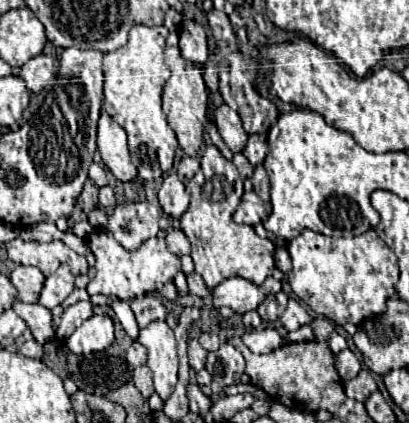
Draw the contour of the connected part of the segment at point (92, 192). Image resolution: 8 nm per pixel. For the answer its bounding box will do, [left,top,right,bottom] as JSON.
[77,180,97,214]

